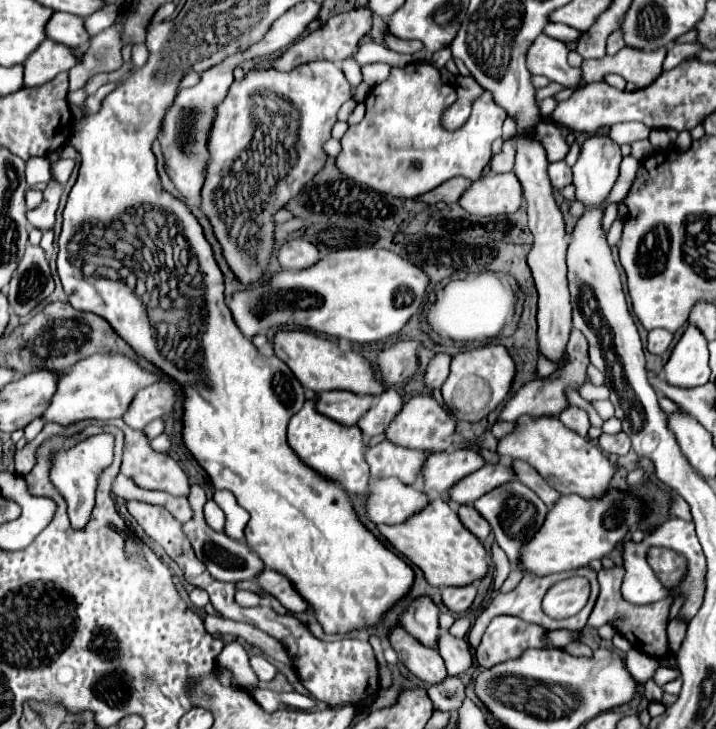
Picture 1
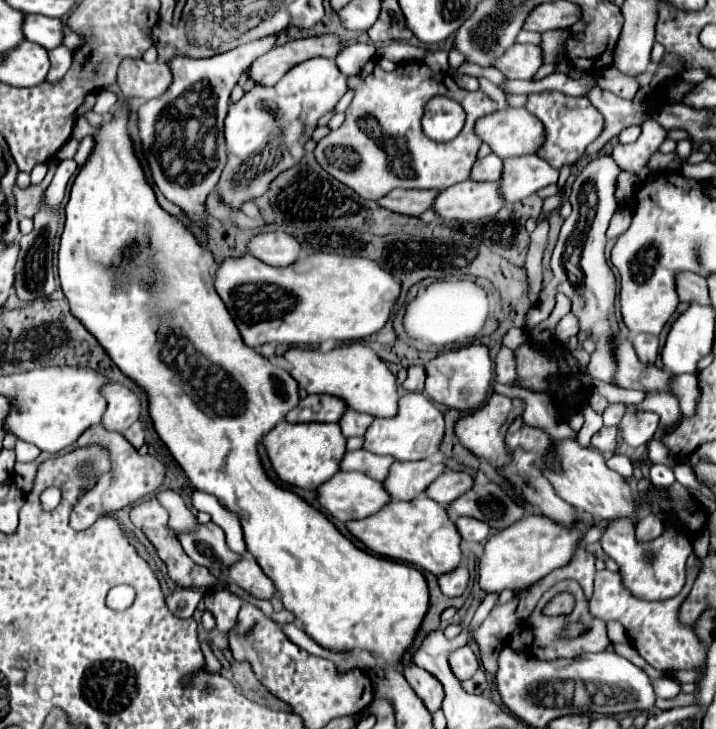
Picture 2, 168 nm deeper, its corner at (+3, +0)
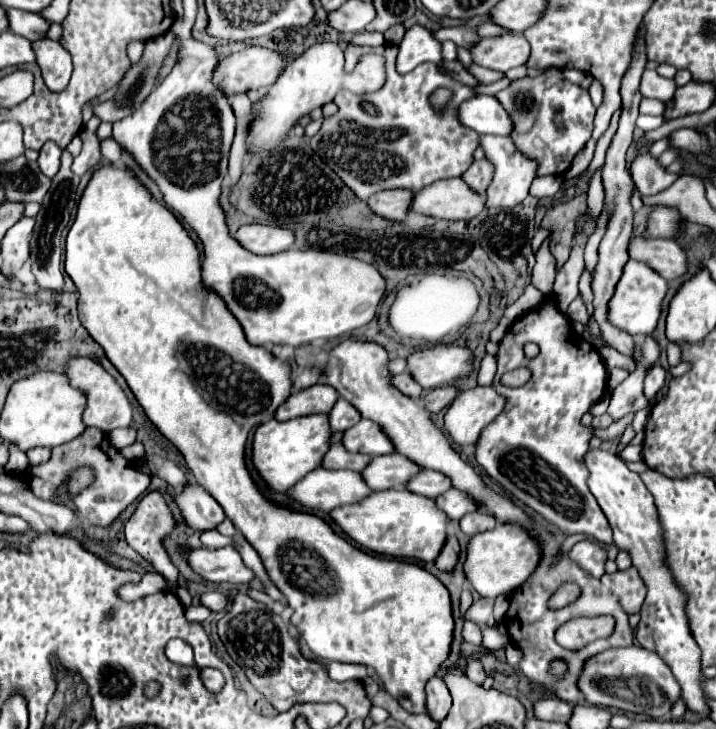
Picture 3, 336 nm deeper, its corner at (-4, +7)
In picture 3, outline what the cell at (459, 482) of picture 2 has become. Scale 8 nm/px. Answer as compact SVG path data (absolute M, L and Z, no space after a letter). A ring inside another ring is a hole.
M423 470L419 472L409 484L407 490L415 492L415 494L423 494L429 498L437 498L441 492L447 492L451 488L449 476L441 476L441 472L433 472L433 470Z

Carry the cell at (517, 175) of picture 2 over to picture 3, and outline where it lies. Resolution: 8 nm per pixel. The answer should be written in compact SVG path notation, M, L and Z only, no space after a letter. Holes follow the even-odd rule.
M481 136L481 146L485 150L485 156L495 164L495 176L487 188L487 208L489 206L511 208L511 206L521 204L529 196L533 178L537 178L537 162L529 160L529 156L525 156L519 148L515 148L511 138Z

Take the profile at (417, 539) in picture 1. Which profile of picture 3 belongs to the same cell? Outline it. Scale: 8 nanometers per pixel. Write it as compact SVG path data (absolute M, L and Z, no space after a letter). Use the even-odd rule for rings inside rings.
M409 490L373 492L359 504L335 508L333 512L329 512L329 516L357 544L385 556L435 562L447 540L449 518L445 516L445 512L441 512L441 508L433 504L433 498L417 496Z

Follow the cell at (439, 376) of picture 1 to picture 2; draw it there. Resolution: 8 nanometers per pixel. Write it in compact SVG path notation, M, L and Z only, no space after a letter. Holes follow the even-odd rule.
M410 367L408 377L402 383L402 389L408 393L412 393L412 391L418 393L418 391L422 391L422 387L424 387L424 367Z

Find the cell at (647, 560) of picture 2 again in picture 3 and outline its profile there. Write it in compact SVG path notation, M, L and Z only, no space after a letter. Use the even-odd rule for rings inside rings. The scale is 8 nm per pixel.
M545 300L515 320L499 344L497 364L493 388L507 398L507 406L503 414L483 430L475 452L477 462L509 494L561 532L587 534L607 546L613 544L609 520L605 520L605 514L587 488L589 472L583 462L589 450L591 430L581 424L581 416L603 396L607 382L607 368L597 348L573 330L553 300ZM527 342L535 342L541 348L541 354L533 360L527 360L523 354ZM521 366L531 368L531 380L521 388L503 386L501 376Z

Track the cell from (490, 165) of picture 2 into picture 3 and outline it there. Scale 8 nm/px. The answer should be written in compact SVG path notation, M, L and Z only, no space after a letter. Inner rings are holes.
M477 160L471 164L471 168L461 176L475 192L485 192L485 188L489 188L489 180L493 178L493 164L489 164L489 160Z

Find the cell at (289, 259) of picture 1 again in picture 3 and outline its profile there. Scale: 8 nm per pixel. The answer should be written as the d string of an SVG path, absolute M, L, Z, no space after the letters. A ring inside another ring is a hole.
M249 224L249 226L241 226L235 232L235 240L253 254L269 256L269 254L279 254L279 252L291 250L295 244L295 234L289 232L289 228L277 228L277 226L267 226L267 224Z

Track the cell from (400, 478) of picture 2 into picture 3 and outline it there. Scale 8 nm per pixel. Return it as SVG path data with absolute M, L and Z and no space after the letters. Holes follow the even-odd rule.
M399 452L385 454L385 456L375 456L371 464L361 472L369 488L373 490L395 490L395 488L405 488L405 484L417 476L421 468L413 464L413 460L405 460Z

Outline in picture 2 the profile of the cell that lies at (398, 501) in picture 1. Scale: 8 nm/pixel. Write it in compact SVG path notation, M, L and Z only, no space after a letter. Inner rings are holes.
M340 471L316 487L316 499L338 521L350 521L374 515L390 501L390 495L382 491L380 481Z

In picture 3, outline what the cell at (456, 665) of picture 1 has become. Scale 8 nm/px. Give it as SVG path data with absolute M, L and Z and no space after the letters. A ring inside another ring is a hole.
M471 656L467 658L467 666L465 666L465 674L469 680L477 682L477 684L483 684L485 680L485 668L481 664L481 656Z

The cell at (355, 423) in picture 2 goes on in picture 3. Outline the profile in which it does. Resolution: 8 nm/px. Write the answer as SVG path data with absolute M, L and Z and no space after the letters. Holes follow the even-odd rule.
M339 398L337 404L333 406L331 414L329 414L329 422L331 422L331 430L333 432L345 432L349 430L353 424L357 424L361 420L361 414L357 412L355 406L351 406L347 400Z

